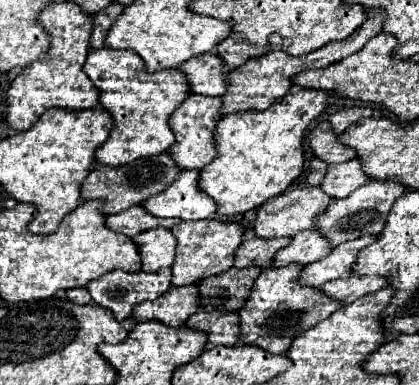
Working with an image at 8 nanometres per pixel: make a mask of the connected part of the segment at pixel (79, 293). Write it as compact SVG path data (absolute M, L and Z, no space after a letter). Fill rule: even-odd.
M72 288L72 290L66 292L66 296L68 296L70 302L76 302L76 304L90 304L92 302L86 288Z

